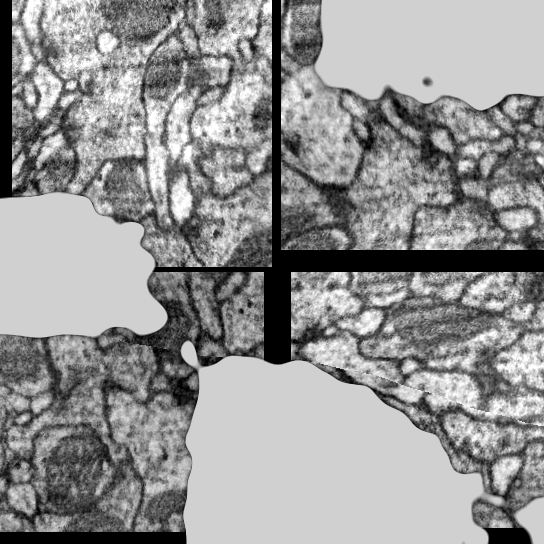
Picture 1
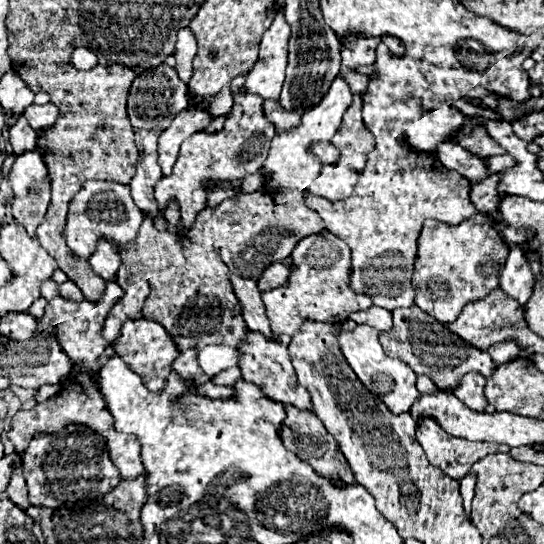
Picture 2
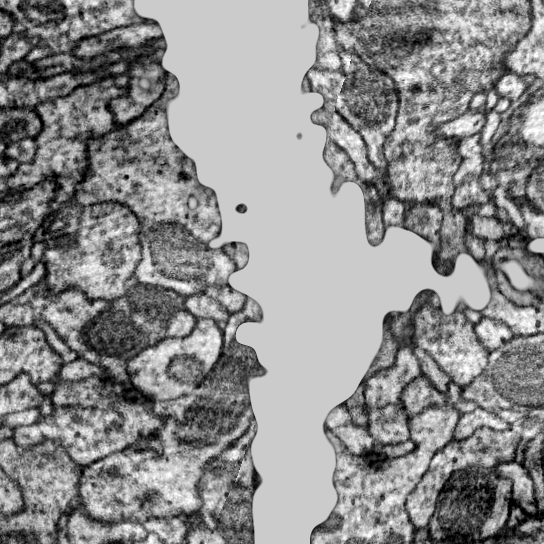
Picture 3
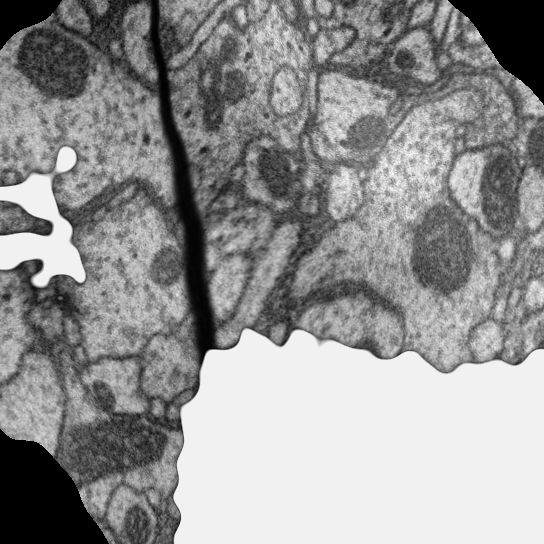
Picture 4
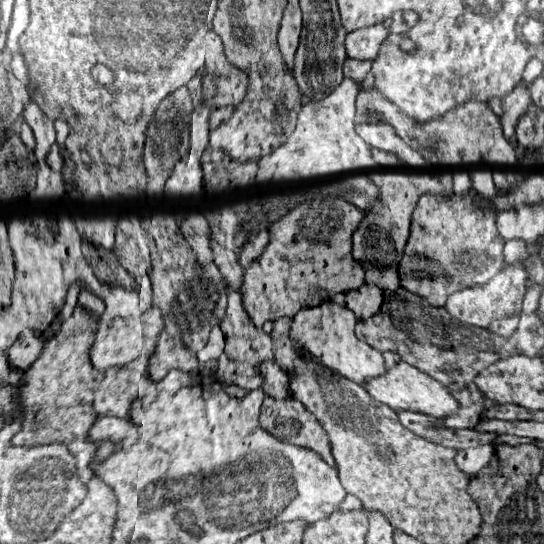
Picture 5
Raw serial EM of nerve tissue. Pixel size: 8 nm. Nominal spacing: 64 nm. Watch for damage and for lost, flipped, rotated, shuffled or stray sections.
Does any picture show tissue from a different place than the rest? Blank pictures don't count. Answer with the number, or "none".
4

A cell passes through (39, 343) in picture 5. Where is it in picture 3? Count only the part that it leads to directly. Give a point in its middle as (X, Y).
(491, 334)

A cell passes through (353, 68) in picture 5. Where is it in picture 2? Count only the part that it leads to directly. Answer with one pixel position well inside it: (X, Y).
(358, 83)

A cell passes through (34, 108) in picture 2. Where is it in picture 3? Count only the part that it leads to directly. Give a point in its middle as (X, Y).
(466, 124)

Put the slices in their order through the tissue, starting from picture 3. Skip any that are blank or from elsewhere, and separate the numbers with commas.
3, 2, 1, 5

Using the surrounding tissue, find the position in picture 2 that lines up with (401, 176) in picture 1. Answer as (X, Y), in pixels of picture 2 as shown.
(404, 194)

